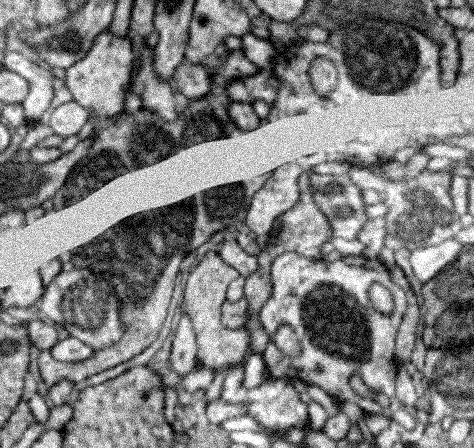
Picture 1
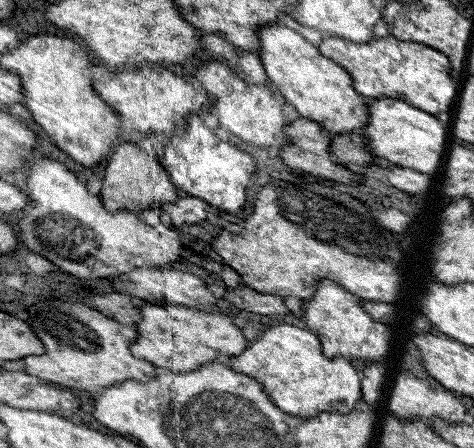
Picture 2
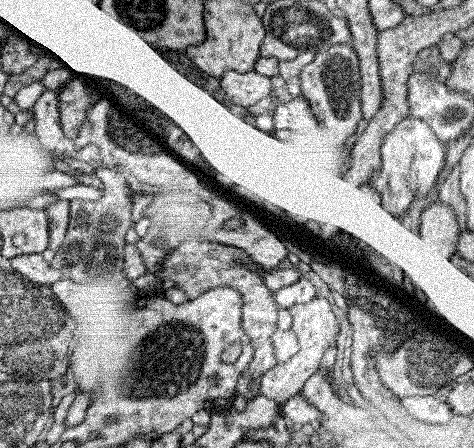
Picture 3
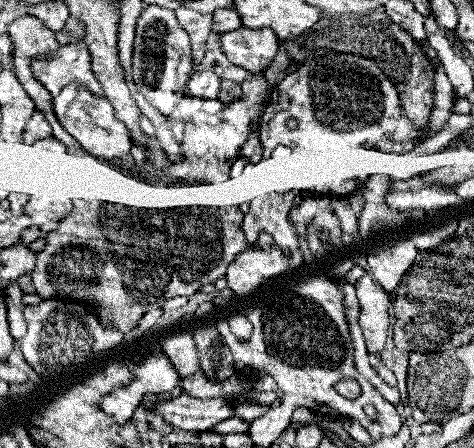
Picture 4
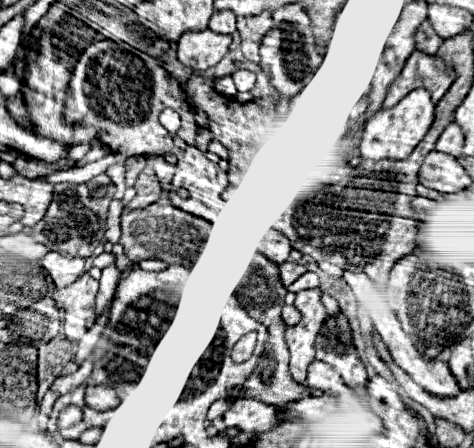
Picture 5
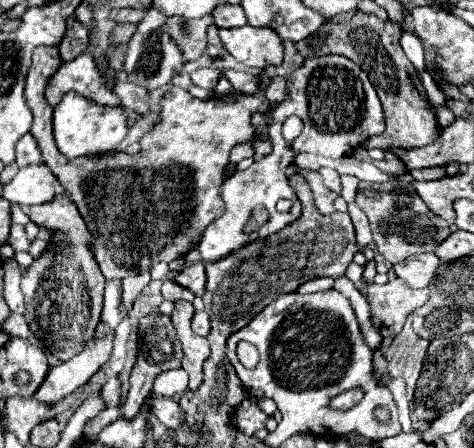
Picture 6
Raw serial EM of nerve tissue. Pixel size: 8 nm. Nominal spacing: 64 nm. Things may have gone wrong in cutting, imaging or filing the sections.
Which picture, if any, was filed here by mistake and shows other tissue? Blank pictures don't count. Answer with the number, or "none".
2

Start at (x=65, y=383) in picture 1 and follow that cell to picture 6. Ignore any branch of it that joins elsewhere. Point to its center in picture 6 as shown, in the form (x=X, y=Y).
(x=46, y=437)

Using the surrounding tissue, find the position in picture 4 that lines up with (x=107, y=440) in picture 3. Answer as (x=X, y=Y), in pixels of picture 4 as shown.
(x=351, y=407)

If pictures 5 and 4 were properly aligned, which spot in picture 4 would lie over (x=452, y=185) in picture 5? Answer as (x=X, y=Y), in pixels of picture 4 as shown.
(x=37, y=220)

